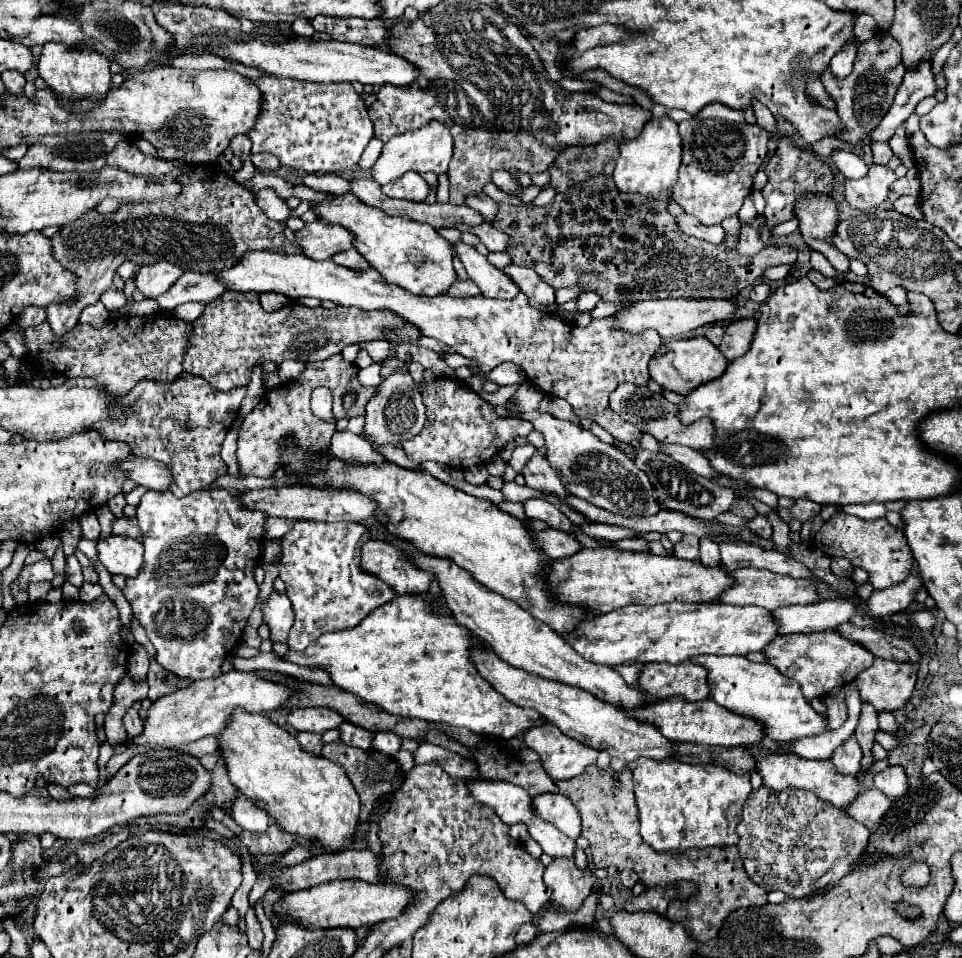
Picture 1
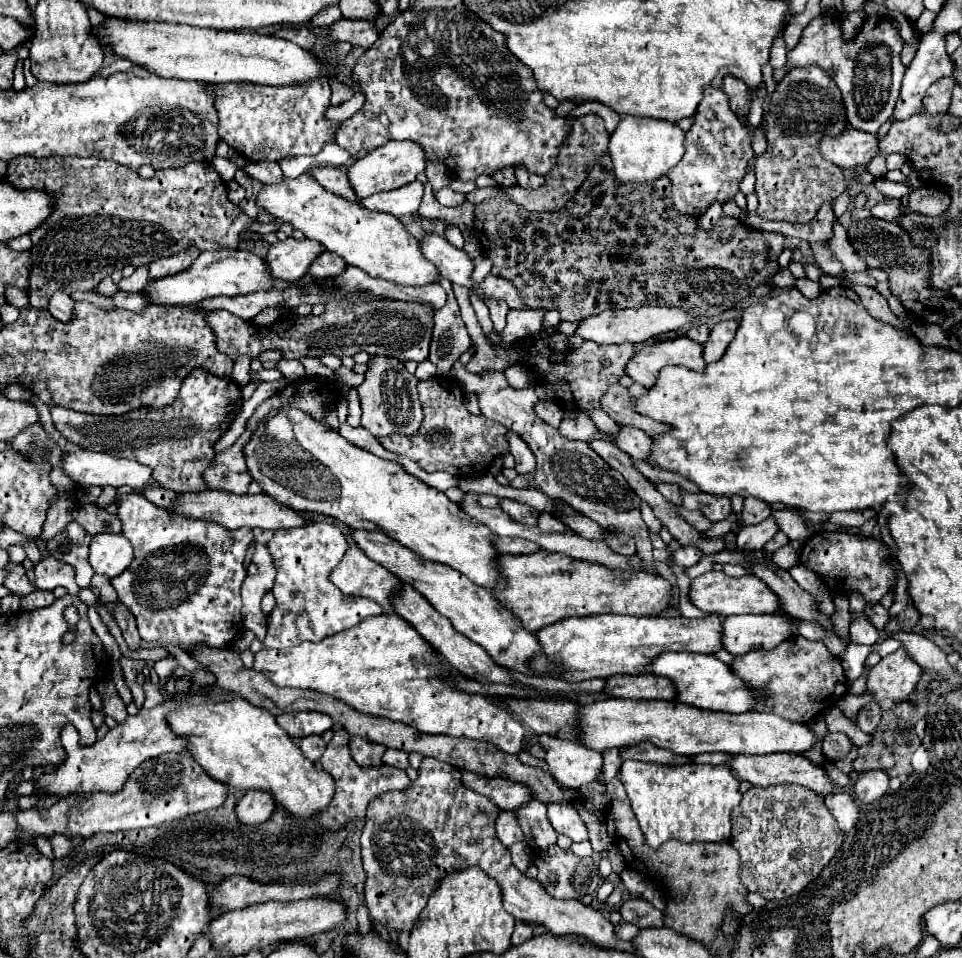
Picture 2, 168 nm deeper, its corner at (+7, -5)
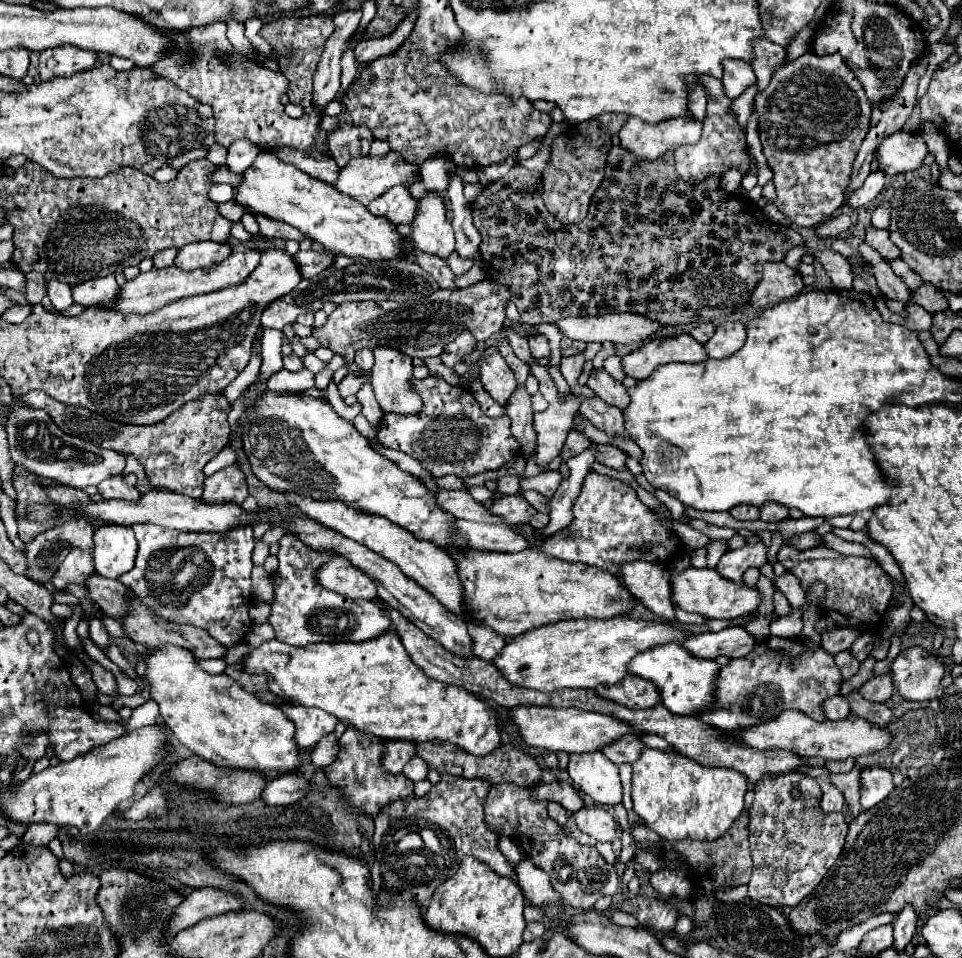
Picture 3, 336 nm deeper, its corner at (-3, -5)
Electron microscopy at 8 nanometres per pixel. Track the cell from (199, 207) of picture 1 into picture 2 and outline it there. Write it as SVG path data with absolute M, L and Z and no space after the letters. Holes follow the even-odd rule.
M18 156L16 160L8 162L6 178L16 184L16 188L44 188L60 196L56 212L52 212L52 216L44 224L40 224L40 228L30 232L34 246L28 298L30 306L38 310L48 310L48 302L58 290L66 294L74 294L76 290L94 292L102 278L110 276L114 270L122 270L124 266L148 266L158 258L170 258L190 248L196 248L200 252L240 248L240 244L244 242L242 234L248 232L250 224L254 222L244 210L228 200L226 184L220 180L210 162L192 162L184 168L158 170L152 178L144 180L128 166L96 156Z

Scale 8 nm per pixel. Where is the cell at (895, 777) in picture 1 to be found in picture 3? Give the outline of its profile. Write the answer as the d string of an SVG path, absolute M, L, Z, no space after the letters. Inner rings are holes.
M862 768L860 772L860 804L862 810L870 810L878 802L882 802L892 790L892 774L886 768Z

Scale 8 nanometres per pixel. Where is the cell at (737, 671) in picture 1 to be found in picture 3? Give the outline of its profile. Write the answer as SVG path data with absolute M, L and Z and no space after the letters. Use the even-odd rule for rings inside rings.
M662 644L656 648L648 648L646 652L640 652L628 662L628 672L656 684L662 696L662 704L670 712L682 716L700 716L704 710L712 706L714 676L718 674L718 668L720 666L714 660L700 660L688 656L688 652L680 648L680 644Z

